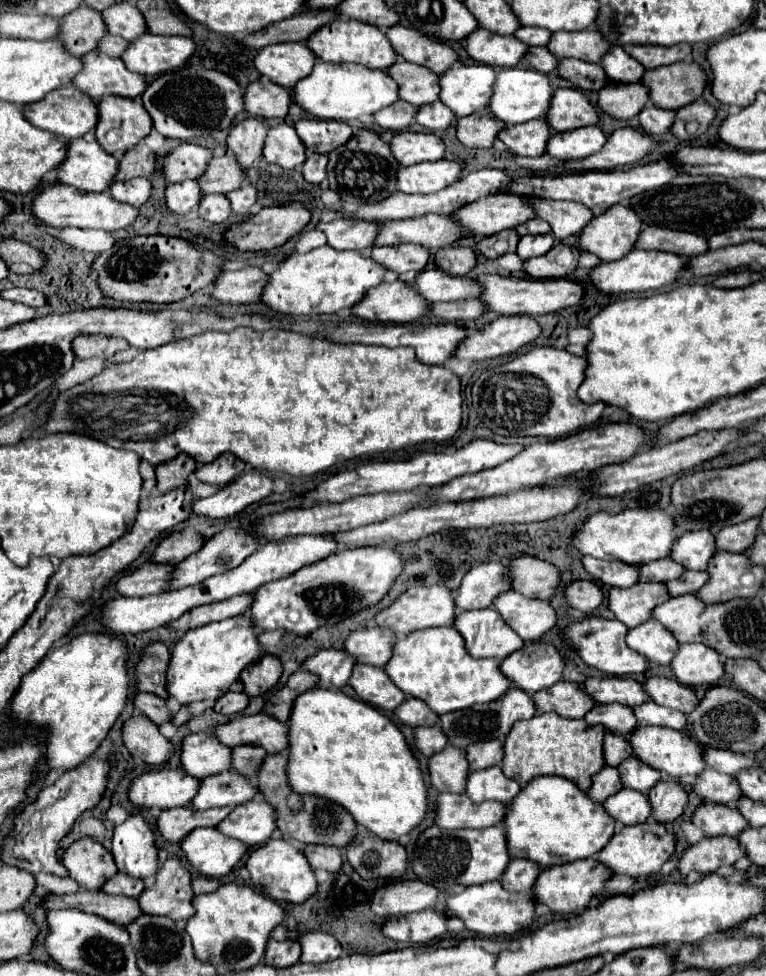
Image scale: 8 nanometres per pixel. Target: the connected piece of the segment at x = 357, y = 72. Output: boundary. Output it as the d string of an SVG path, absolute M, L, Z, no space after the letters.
M316 62L314 72L294 86L294 100L308 114L322 120L354 120L372 116L374 112L398 100L398 84L384 70L370 70L350 62Z

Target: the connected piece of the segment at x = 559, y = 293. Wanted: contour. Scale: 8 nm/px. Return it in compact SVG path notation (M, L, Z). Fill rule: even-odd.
M482 274L476 278L480 286L484 288L484 294L480 300L488 306L488 310L502 314L502 316L514 316L514 314L526 314L526 316L538 316L538 314L550 314L558 312L562 308L570 308L578 304L584 296L584 286L574 280L558 278L558 280L538 280L530 276L500 276L500 274Z

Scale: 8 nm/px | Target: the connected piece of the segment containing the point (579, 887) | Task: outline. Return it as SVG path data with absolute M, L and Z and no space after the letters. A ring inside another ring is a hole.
M586 858L586 860L574 860L570 864L560 864L560 866L550 866L542 870L534 884L534 894L540 904L546 904L552 912L560 914L574 914L576 910L584 910L592 898L598 898L604 890L604 884L612 878L612 872L598 862L596 858Z

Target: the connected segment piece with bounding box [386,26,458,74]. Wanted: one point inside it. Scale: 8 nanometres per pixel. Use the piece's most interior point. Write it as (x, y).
(414, 46)

